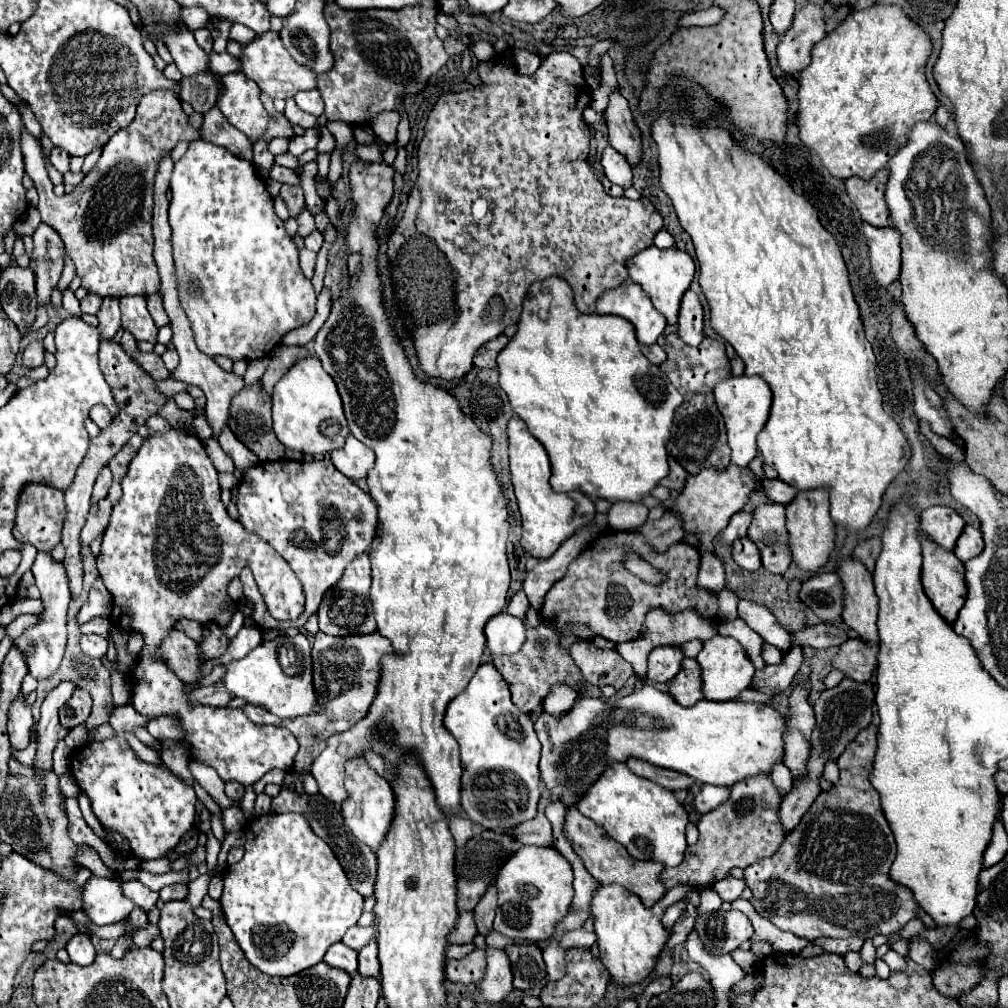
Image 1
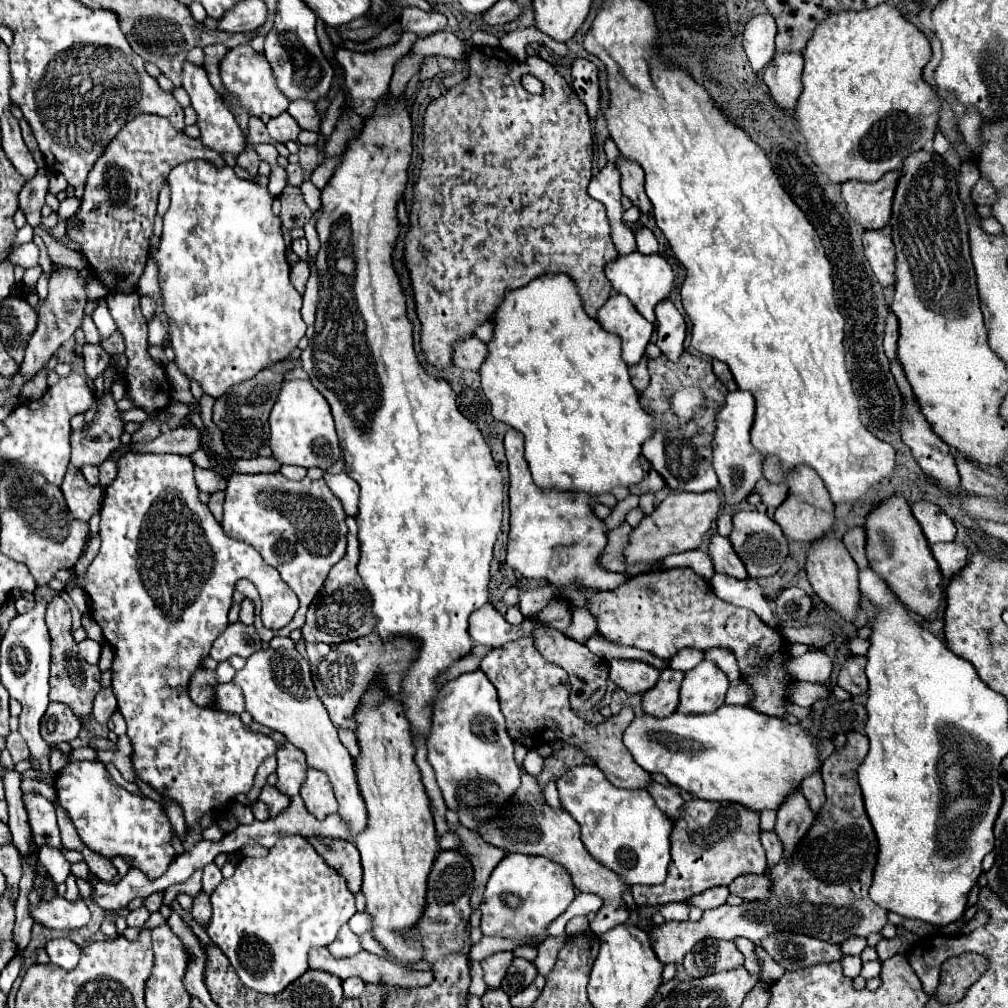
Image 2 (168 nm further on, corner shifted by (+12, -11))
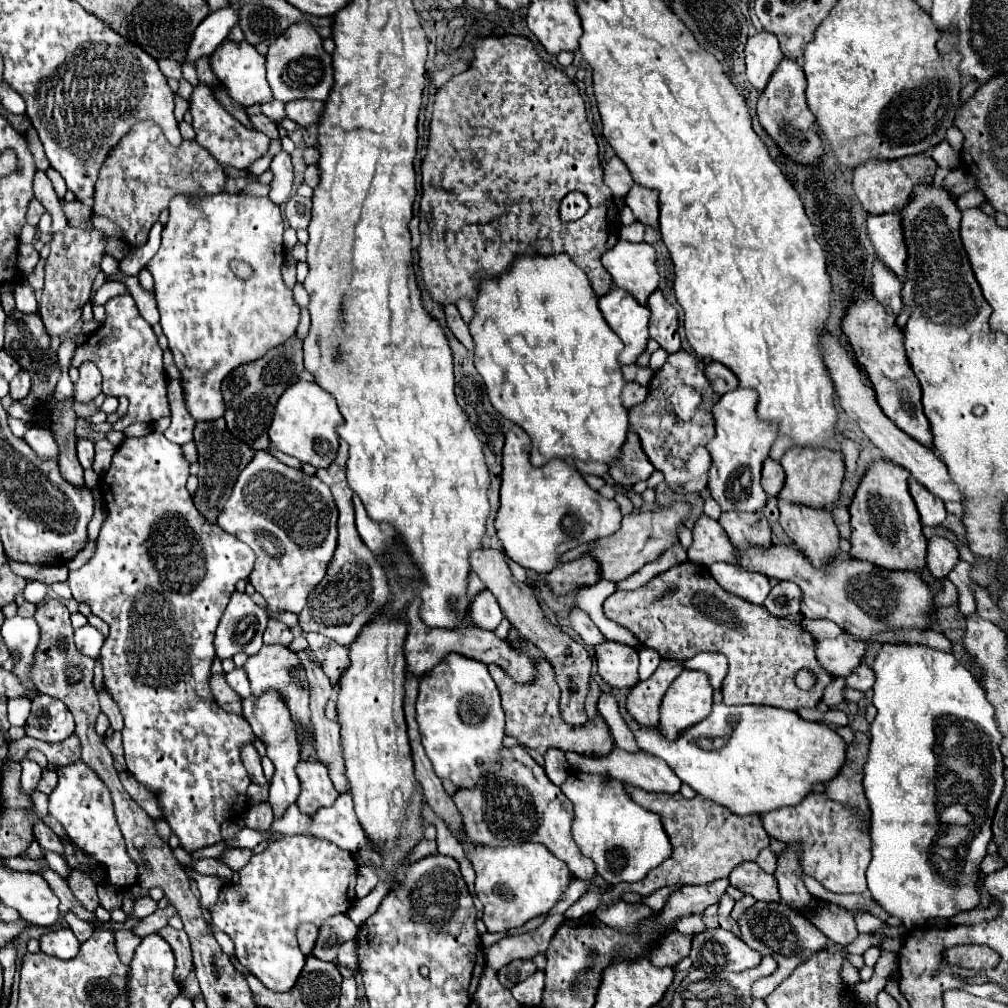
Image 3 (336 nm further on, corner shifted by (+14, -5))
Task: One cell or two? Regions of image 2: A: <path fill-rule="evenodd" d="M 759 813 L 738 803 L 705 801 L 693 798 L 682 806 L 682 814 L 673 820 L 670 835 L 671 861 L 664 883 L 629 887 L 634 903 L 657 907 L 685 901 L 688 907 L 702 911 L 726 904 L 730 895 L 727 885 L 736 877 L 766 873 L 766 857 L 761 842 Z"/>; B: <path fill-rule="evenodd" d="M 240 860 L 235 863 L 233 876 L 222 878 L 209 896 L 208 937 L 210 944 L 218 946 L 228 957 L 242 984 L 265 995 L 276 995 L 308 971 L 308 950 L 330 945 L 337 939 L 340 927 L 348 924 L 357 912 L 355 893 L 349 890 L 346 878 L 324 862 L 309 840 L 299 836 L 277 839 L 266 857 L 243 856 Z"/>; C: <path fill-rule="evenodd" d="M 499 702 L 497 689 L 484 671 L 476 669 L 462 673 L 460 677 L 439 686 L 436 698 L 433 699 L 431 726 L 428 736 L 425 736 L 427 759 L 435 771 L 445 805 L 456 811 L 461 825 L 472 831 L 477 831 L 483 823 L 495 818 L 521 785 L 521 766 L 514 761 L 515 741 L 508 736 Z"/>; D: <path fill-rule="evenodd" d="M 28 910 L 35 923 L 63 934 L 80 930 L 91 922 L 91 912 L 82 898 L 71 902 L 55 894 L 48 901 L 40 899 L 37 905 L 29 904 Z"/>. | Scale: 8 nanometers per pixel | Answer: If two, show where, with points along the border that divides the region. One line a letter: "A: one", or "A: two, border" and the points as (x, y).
A: two, border (726, 886), (712, 886), (684, 900)
B: one
C: one
D: one

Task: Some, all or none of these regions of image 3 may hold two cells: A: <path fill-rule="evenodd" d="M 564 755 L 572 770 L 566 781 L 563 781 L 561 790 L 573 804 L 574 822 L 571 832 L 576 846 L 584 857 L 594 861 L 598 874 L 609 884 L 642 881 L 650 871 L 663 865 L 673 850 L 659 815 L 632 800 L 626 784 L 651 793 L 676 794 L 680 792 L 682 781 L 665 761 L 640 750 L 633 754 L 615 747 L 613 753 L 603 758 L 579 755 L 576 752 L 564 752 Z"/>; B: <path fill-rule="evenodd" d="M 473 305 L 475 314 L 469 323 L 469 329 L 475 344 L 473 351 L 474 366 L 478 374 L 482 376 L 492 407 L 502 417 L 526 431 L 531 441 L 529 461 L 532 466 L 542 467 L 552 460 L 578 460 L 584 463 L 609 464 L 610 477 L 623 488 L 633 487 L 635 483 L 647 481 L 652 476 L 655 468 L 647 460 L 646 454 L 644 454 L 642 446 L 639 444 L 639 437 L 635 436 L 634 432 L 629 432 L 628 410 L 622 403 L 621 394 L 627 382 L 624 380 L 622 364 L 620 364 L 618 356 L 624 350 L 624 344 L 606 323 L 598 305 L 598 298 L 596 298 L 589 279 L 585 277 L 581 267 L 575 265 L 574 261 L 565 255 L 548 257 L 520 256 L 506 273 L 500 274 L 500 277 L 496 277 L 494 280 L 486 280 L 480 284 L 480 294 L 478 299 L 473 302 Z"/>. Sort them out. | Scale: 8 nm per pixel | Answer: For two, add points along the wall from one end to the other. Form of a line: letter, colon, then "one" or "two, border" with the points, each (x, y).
A: two, border (572, 769), (609, 774), (625, 784)
B: two, border (629, 432), (622, 445), (620, 454), (609, 464)

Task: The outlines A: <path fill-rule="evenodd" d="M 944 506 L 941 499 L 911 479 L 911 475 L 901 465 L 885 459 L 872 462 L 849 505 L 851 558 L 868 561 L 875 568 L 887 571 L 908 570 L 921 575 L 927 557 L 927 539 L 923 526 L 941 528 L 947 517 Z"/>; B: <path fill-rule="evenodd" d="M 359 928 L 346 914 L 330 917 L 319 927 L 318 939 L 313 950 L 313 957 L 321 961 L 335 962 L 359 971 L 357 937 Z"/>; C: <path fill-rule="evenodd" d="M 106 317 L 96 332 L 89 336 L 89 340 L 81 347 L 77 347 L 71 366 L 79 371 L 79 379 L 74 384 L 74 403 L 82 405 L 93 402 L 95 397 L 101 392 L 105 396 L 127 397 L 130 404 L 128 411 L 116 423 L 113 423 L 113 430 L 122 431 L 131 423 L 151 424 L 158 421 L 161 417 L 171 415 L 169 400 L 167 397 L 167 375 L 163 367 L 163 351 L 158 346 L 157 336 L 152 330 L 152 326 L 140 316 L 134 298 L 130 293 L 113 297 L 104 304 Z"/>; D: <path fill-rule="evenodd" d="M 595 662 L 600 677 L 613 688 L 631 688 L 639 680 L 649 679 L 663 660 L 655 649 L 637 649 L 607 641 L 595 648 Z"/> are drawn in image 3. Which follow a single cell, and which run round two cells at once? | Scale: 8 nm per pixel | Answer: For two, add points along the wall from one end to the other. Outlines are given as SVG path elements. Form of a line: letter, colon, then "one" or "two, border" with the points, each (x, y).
A: two, border (910, 478), (908, 480), (908, 490), (922, 526)
B: two, border (354, 939), (346, 940), (337, 949), (334, 956), (335, 961)
C: two, border (76, 367), (86, 359), (91, 360), (102, 377), (101, 391)
D: two, border (637, 650), (637, 673), (639, 679)

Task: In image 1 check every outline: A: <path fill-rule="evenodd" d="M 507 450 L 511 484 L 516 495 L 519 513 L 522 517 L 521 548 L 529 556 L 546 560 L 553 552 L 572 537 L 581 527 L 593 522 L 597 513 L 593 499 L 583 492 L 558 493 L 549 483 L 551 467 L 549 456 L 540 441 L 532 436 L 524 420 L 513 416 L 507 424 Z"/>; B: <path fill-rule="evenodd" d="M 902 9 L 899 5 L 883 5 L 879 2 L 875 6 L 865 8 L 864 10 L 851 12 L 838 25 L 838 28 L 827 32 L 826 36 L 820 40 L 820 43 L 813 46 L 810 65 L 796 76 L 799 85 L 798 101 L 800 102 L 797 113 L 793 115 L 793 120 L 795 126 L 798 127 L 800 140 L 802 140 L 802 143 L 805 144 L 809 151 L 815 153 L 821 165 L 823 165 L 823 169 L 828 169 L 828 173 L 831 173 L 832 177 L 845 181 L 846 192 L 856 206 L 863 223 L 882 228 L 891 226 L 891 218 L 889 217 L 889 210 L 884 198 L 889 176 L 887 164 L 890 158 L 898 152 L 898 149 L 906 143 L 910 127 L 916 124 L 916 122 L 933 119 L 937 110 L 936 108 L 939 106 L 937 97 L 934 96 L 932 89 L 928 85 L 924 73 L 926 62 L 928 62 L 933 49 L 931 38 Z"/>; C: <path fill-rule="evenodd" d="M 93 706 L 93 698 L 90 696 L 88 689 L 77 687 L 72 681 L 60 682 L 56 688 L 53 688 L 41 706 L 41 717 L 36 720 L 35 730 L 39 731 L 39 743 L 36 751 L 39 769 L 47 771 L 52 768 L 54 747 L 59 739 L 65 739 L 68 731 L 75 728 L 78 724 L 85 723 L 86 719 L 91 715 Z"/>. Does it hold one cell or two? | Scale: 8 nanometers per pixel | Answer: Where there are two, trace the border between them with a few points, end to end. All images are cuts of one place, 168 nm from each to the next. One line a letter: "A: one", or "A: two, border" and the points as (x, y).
A: one
B: two, border (886, 167), (878, 169), (866, 179), (852, 175), (844, 180)
C: two, border (77, 687), (58, 711), (59, 722), (68, 729)

